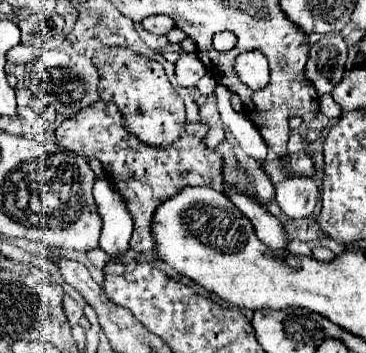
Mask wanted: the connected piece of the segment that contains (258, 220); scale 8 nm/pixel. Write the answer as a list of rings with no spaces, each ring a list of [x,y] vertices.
[[[225,187],[227,197],[231,197],[233,205],[253,223],[255,233],[261,241],[265,241],[273,251],[285,251],[287,249],[287,233],[277,217],[273,217],[269,211],[265,211],[253,197],[241,195],[235,189]]]

